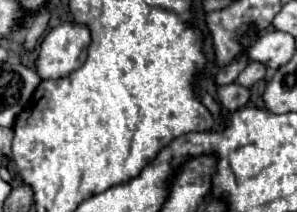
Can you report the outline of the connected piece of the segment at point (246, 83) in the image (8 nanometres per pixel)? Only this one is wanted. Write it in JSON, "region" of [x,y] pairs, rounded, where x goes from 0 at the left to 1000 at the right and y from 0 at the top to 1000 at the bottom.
{"region":[[[842,292],[842,302],[801,349],[795,387],[801,387],[808,406],[822,406],[822,415],[842,415],[855,387],[882,377],[889,349],[896,349],[896,311],[882,311],[882,302],[869,302],[869,292]]]}

